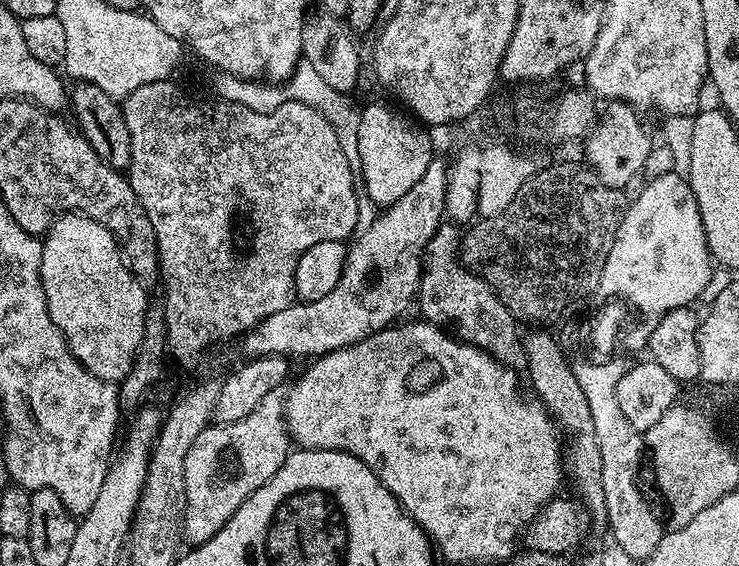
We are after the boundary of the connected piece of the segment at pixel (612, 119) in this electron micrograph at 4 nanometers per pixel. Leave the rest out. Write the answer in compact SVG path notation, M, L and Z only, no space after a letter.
M610 100L607 101L606 108L613 112L613 116L601 115L588 129L582 140L585 156L583 159L589 168L596 171L598 178L606 182L606 186L627 189L628 183L636 175L639 177L643 173L646 154L650 154L654 140L648 137L648 132L640 121L641 113L631 104L621 100Z

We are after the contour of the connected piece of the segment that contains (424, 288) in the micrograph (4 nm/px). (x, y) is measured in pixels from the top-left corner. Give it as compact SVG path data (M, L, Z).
M451 222L441 223L439 230L430 238L430 242L424 248L424 254L420 258L420 291L418 293L418 308L425 321L429 324L448 326L453 320L456 323L455 335L463 340L465 344L473 344L476 348L481 348L488 352L500 364L508 368L517 370L525 367L524 363L524 341L522 332L519 332L518 321L513 316L512 311L500 301L498 294L480 276L476 276L469 268L464 267L463 260L458 253L462 232L457 225Z

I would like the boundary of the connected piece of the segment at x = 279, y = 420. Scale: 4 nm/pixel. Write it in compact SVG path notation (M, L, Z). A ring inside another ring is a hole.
M280 388L270 390L246 418L238 422L213 423L202 430L190 446L184 463L184 511L182 536L189 545L195 546L214 538L222 526L286 462L290 451L288 428L284 424L285 393Z

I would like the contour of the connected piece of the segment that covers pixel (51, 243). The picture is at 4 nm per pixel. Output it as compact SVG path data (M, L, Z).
M65 212L53 219L42 243L44 249L40 259L40 277L54 326L58 326L66 338L68 349L87 372L103 380L123 381L138 358L144 337L144 318L150 301L149 293L129 270L116 235L106 230L102 222L94 222L94 218L83 216L81 212Z

